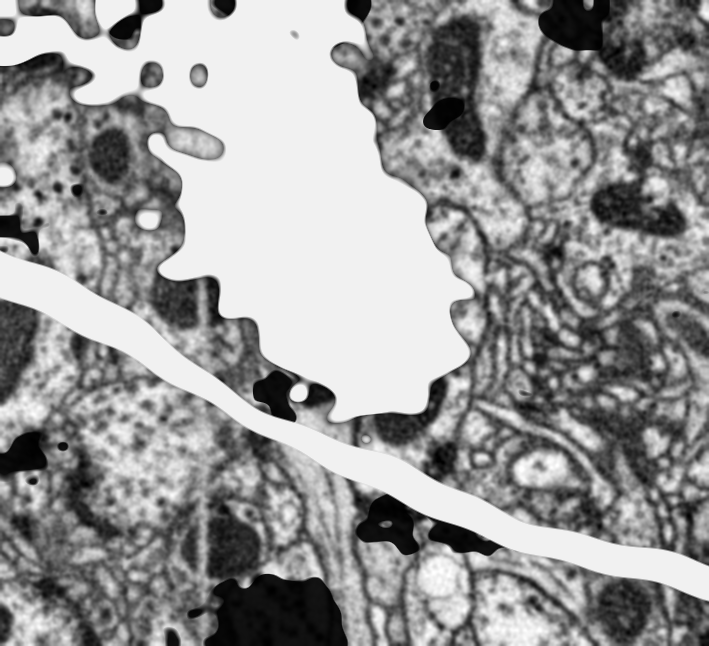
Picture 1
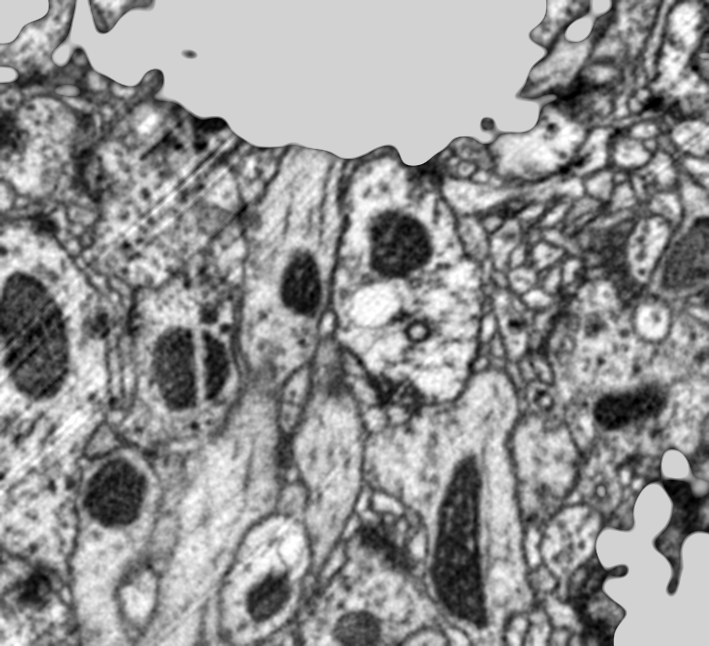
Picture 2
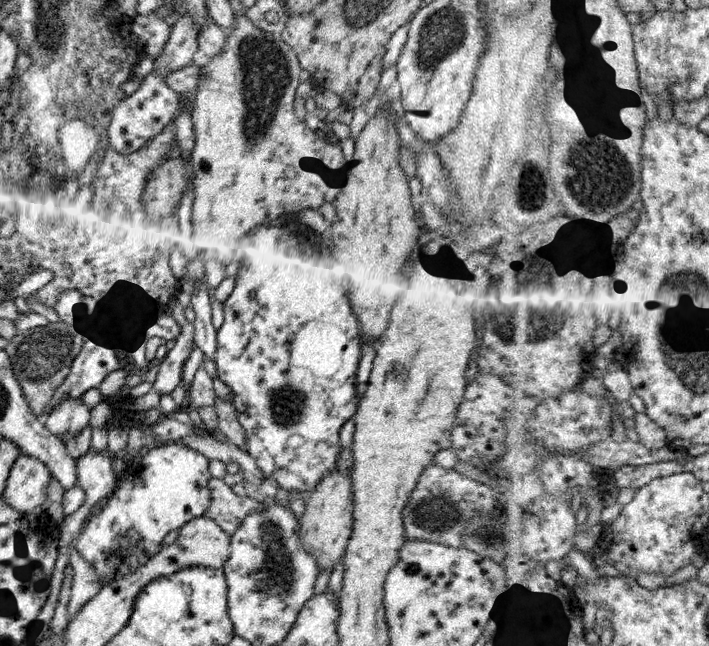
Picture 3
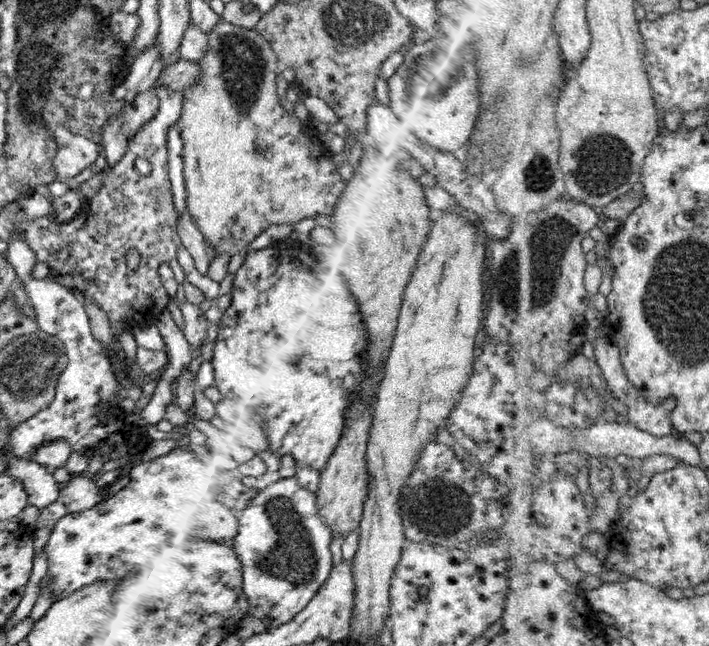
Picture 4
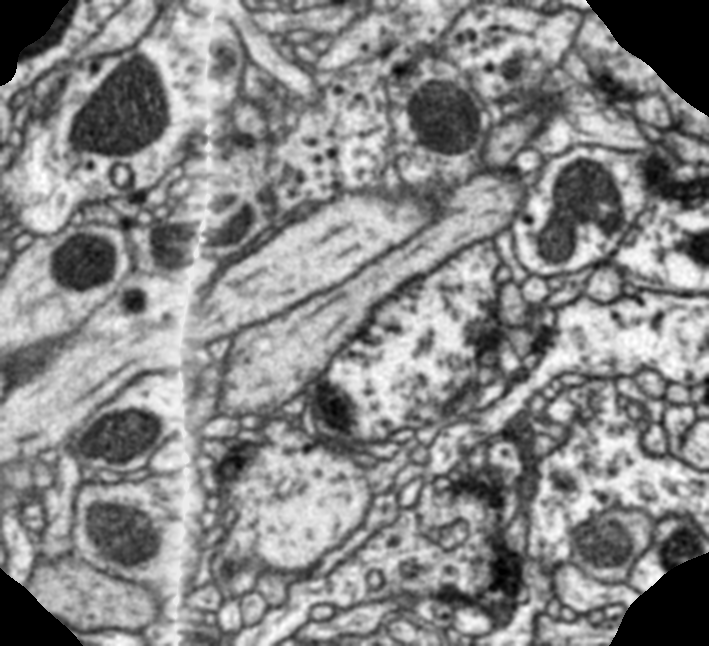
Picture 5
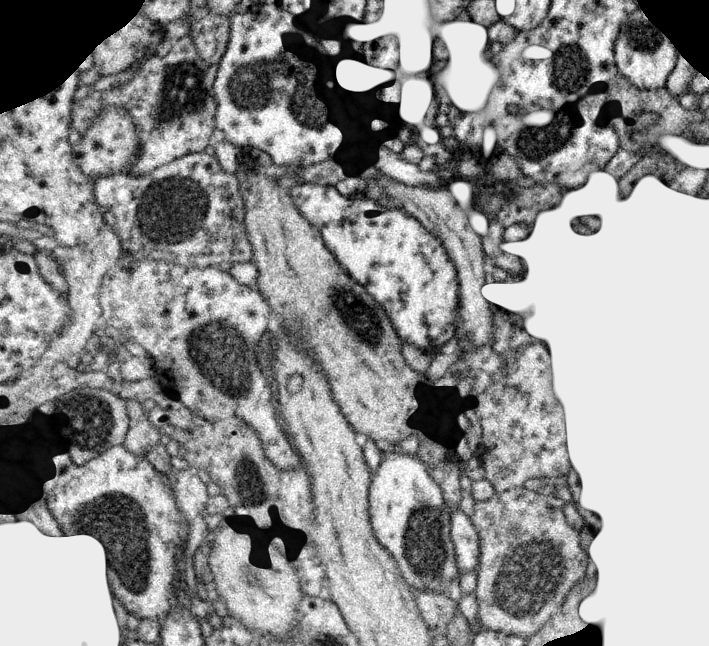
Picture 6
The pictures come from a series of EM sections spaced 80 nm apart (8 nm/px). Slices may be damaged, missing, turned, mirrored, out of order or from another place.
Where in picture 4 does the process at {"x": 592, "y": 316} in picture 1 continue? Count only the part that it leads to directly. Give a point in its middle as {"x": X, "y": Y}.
{"x": 89, "y": 259}

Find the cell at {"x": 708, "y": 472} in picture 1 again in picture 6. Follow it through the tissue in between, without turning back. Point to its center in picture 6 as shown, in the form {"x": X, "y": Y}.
{"x": 523, "y": 1}

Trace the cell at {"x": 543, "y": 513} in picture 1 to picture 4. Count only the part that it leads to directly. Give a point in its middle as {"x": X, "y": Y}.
{"x": 234, "y": 496}

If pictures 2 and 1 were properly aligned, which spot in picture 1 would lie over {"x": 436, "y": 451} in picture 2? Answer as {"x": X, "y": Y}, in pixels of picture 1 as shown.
{"x": 436, "y": 163}

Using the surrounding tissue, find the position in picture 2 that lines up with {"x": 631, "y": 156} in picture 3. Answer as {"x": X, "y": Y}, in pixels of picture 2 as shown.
{"x": 83, "y": 514}

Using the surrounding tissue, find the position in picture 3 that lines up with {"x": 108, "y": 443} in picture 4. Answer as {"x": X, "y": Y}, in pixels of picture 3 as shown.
{"x": 121, "y": 421}

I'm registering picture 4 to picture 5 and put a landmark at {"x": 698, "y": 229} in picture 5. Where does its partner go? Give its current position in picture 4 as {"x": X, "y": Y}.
{"x": 176, "y": 614}

